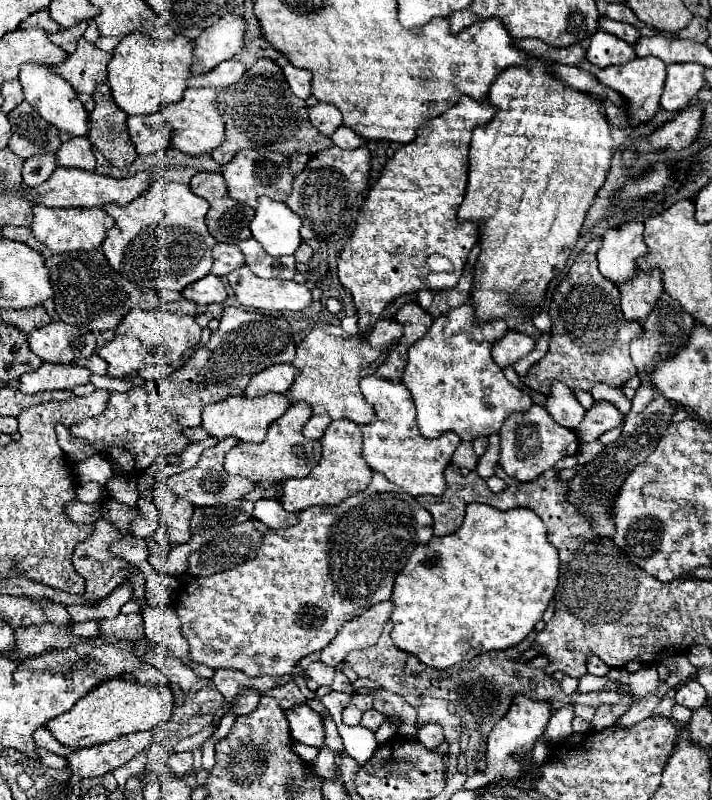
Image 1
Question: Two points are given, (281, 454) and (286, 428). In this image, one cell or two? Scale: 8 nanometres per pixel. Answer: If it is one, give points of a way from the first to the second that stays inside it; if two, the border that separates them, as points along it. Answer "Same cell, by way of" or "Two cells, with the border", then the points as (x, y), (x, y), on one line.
Same cell, by way of (284, 442)

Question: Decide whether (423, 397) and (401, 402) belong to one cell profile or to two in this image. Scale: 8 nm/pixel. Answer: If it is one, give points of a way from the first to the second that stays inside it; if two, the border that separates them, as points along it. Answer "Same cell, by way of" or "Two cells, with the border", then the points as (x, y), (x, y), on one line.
Two cells, with the border (401, 381), (410, 391), (412, 401), (414, 401), (419, 432), (426, 439), (437, 439), (444, 435), (444, 433), (454, 432), (460, 437), (461, 441)

